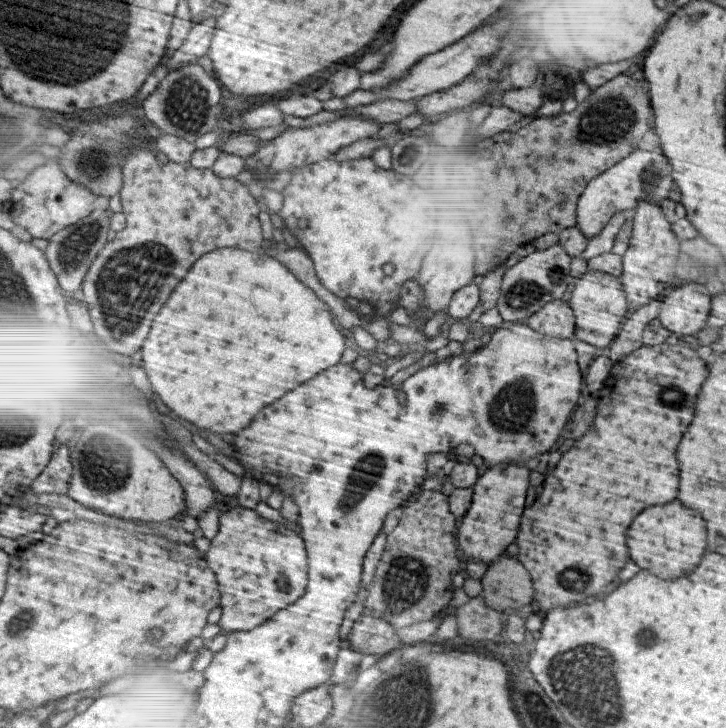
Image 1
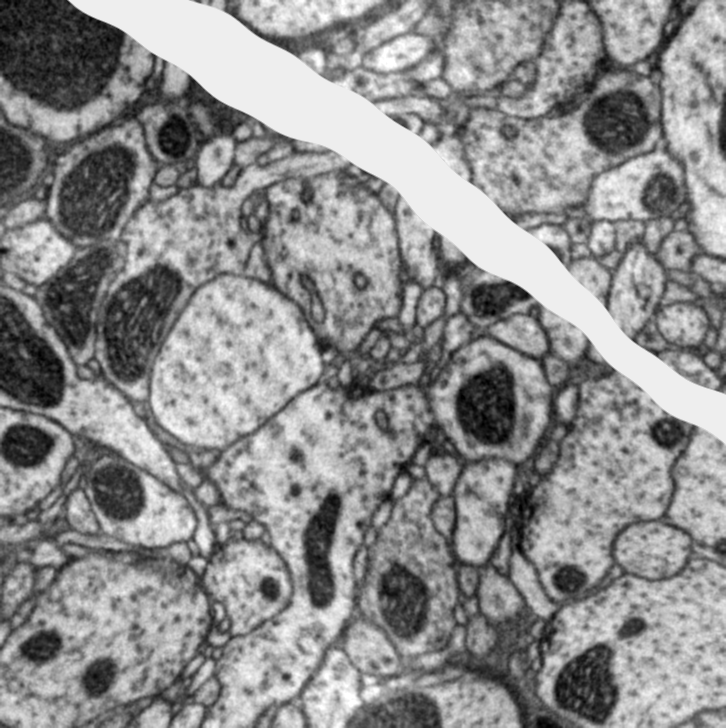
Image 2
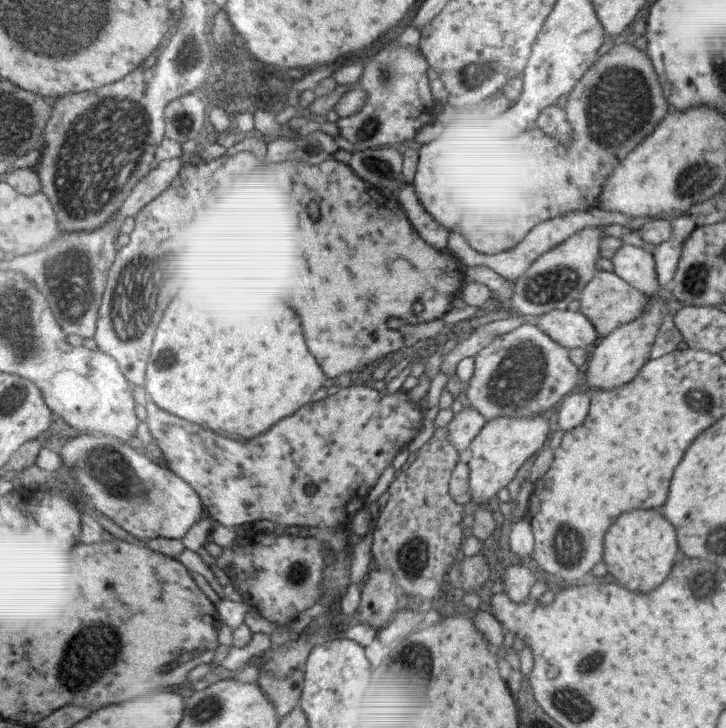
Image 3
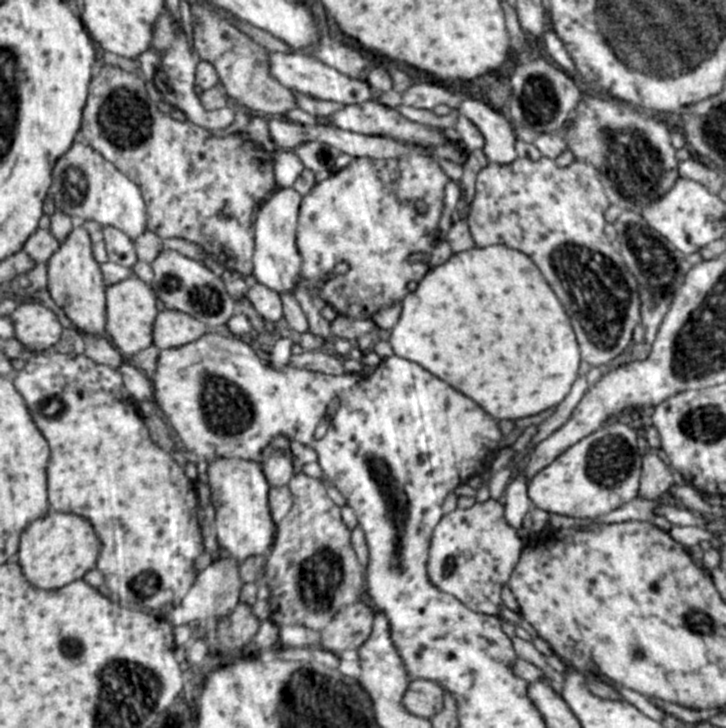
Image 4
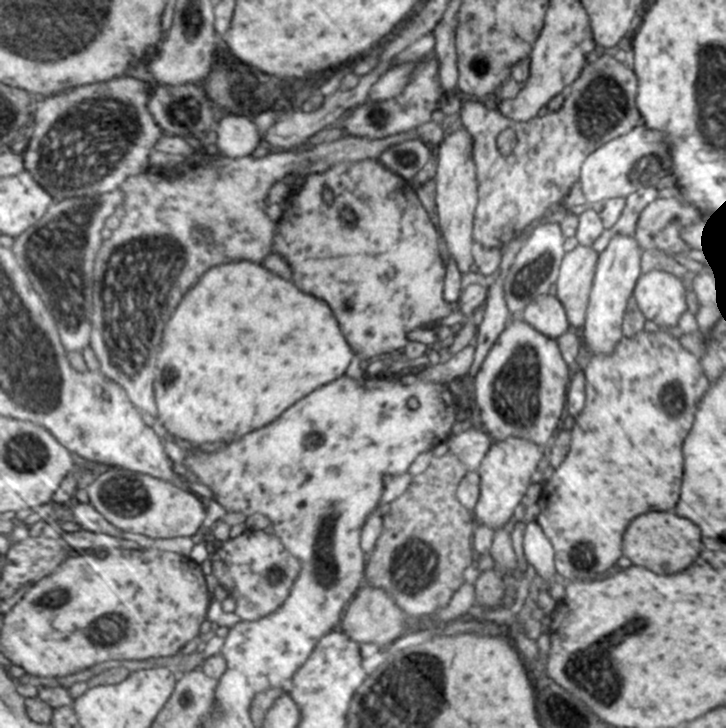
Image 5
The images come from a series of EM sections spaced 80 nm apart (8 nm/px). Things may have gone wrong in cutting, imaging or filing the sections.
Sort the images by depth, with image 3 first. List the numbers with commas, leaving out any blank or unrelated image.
3, 5, 2, 4, 1

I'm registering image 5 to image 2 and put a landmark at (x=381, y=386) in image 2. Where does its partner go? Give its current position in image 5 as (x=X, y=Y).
(x=419, y=377)

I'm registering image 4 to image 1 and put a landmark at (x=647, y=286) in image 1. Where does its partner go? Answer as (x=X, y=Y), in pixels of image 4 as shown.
(x=75, y=299)

